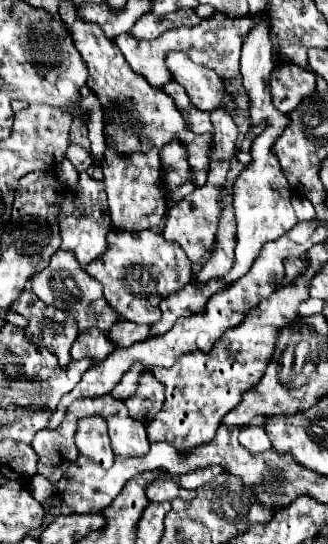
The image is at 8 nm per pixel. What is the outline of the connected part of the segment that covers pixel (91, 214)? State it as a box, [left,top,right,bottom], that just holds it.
[59,172,111,268]

